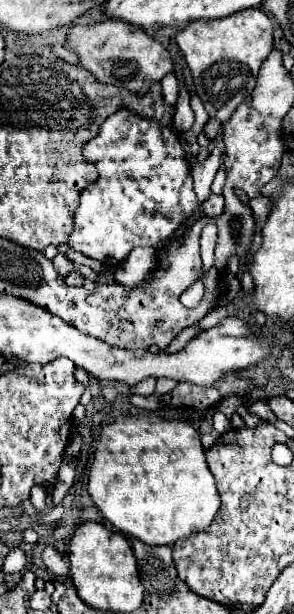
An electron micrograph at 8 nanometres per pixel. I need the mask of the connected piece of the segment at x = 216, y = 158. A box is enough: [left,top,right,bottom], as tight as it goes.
[191,139,223,203]

